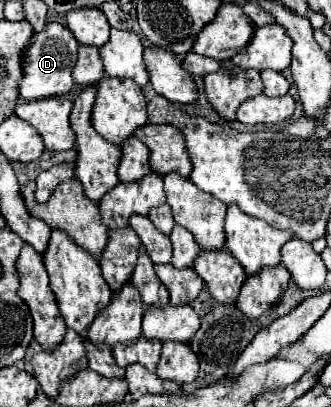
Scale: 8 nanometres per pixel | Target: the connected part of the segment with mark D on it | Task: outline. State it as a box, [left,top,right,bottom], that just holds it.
[19,22,77,100]

